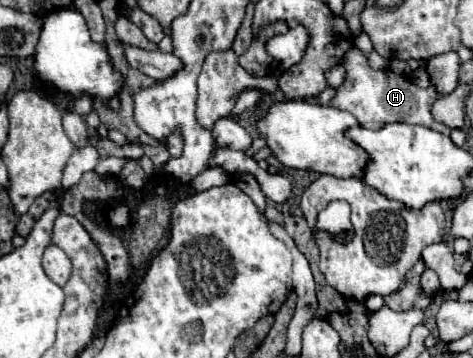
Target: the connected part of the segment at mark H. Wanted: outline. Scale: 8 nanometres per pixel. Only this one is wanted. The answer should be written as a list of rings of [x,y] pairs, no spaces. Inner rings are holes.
[[[351,47],[349,53],[345,53],[341,65],[345,67],[347,75],[345,75],[341,87],[337,87],[337,93],[329,101],[329,105],[353,113],[361,127],[379,129],[391,121],[401,121],[401,123],[409,123],[409,125],[425,125],[425,127],[435,129],[445,135],[451,133],[449,127],[437,123],[431,117],[431,105],[437,97],[437,91],[433,89],[433,85],[427,89],[421,89],[415,83],[411,83],[407,77],[397,75],[391,69],[375,71],[369,67],[367,57],[357,47]]]

